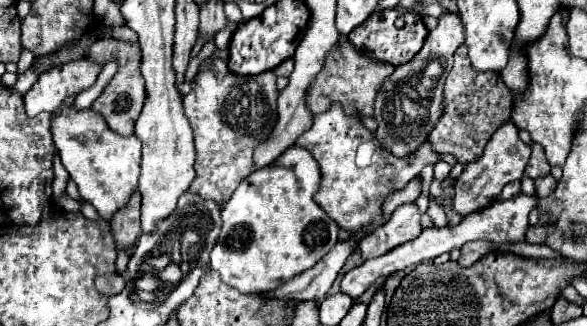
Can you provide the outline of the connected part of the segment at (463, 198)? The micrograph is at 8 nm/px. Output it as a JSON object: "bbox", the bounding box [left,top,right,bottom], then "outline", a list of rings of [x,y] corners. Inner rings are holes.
{"bbox":[453,122,531,216],"outline":[[[507,122],[503,124],[495,134],[493,138],[489,140],[489,146],[485,148],[485,154],[481,156],[481,160],[477,162],[471,162],[465,166],[463,174],[457,178],[455,182],[455,198],[453,198],[453,208],[457,214],[461,216],[467,216],[471,212],[477,212],[481,208],[487,208],[491,206],[503,186],[507,182],[513,182],[513,180],[521,180],[523,172],[525,172],[525,166],[529,162],[529,156],[531,156],[531,146],[525,144],[519,136],[517,136],[517,128],[513,126],[513,122]]]}

